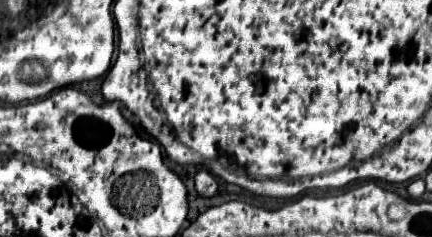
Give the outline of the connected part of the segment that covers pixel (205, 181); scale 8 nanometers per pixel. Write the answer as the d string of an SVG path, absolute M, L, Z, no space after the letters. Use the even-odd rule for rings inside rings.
M201 168L195 174L195 188L197 188L197 192L201 196L213 196L217 192L217 180L215 180L215 176L209 170Z

